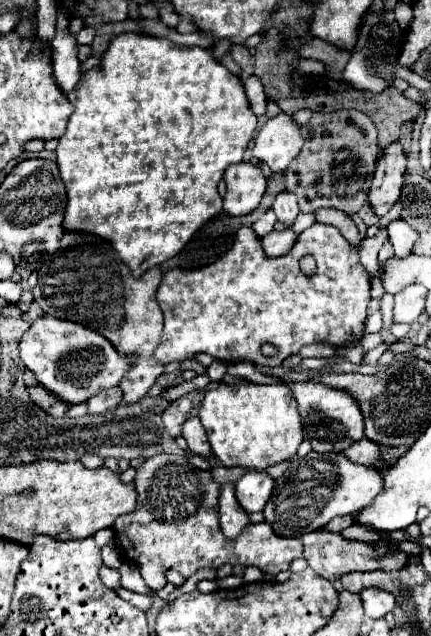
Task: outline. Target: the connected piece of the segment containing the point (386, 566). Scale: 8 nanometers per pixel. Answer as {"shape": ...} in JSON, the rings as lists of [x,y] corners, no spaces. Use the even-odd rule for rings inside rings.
{"shape":[[[314,531],[302,537],[304,543],[304,559],[310,563],[314,571],[318,571],[326,579],[338,579],[338,577],[355,571],[400,571],[404,565],[408,565],[408,555],[400,549],[390,549],[386,553],[376,553],[370,543],[346,539],[340,533],[330,531]]]}

